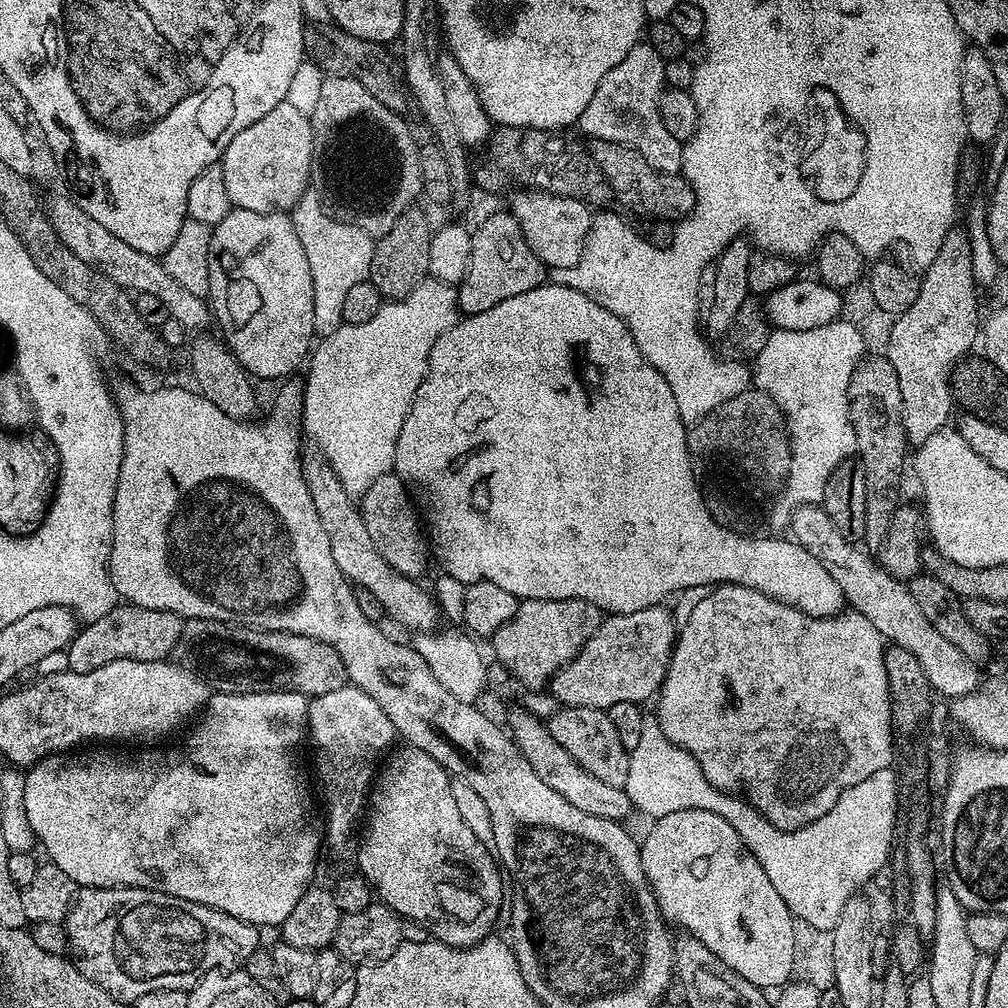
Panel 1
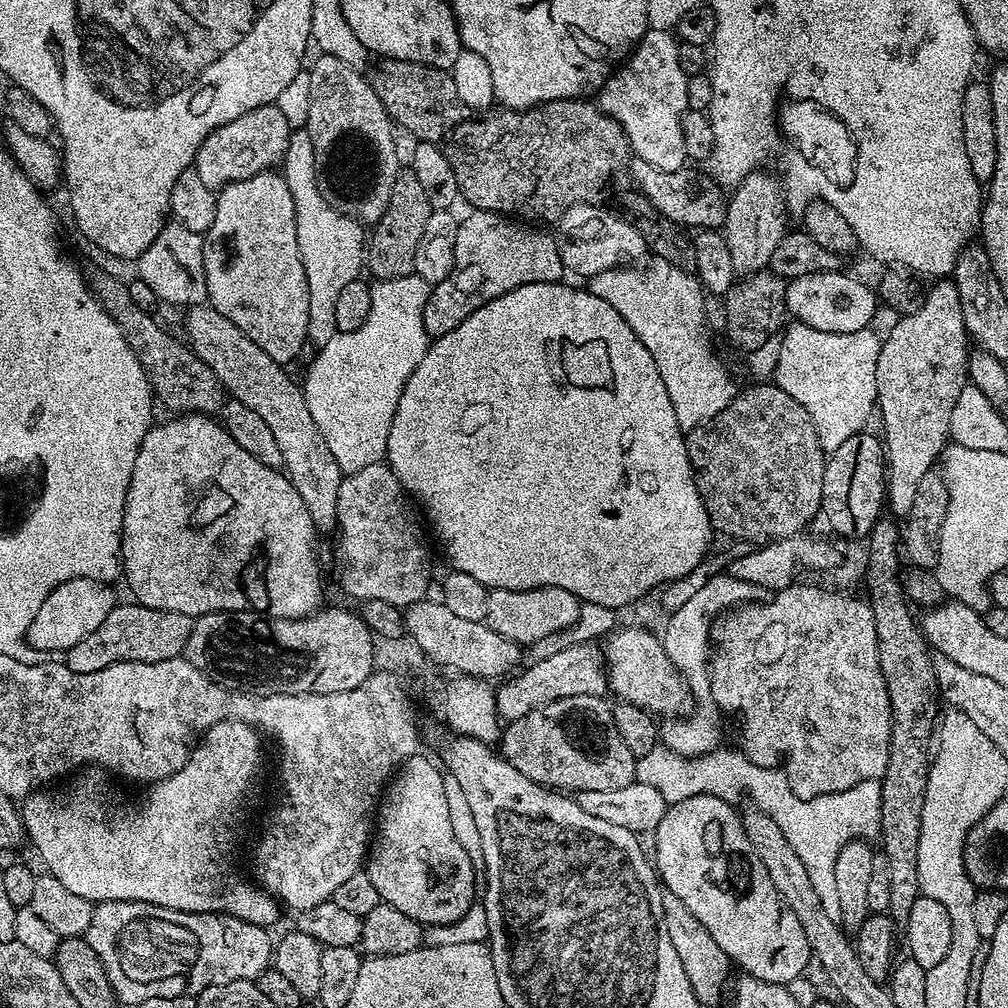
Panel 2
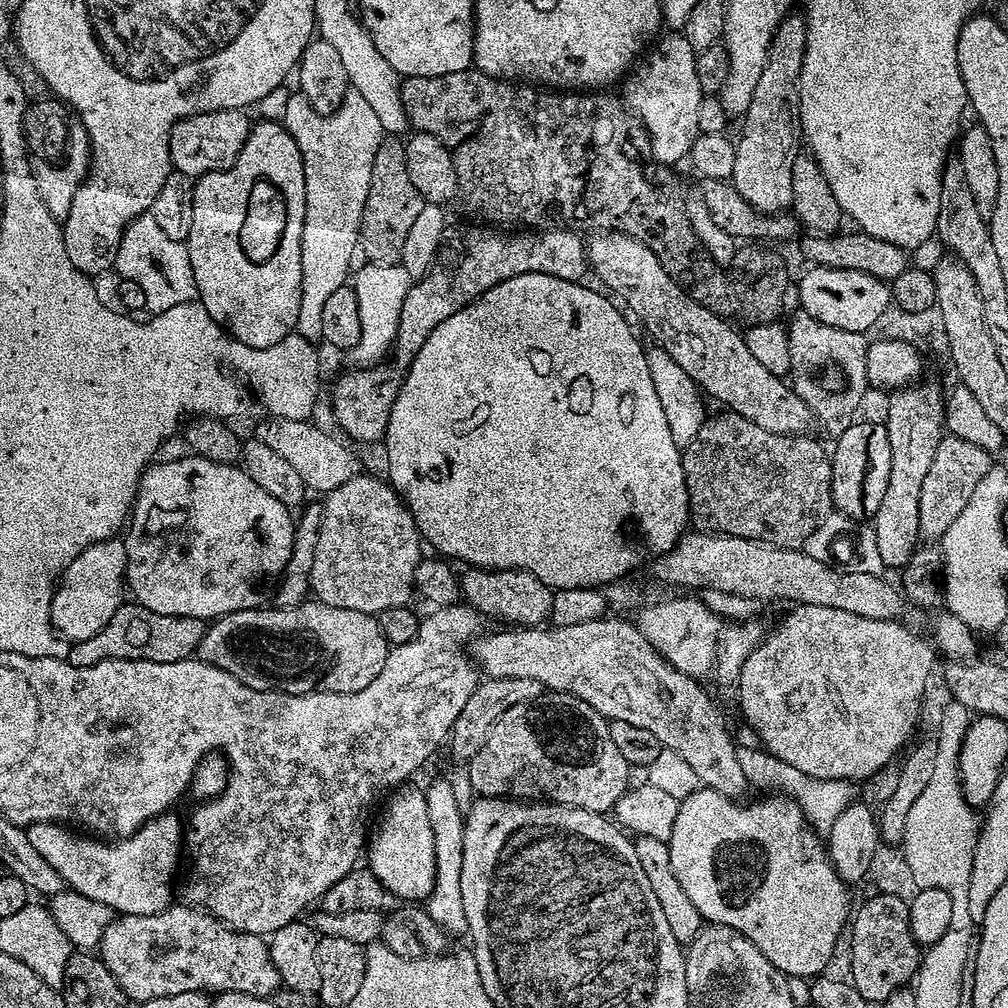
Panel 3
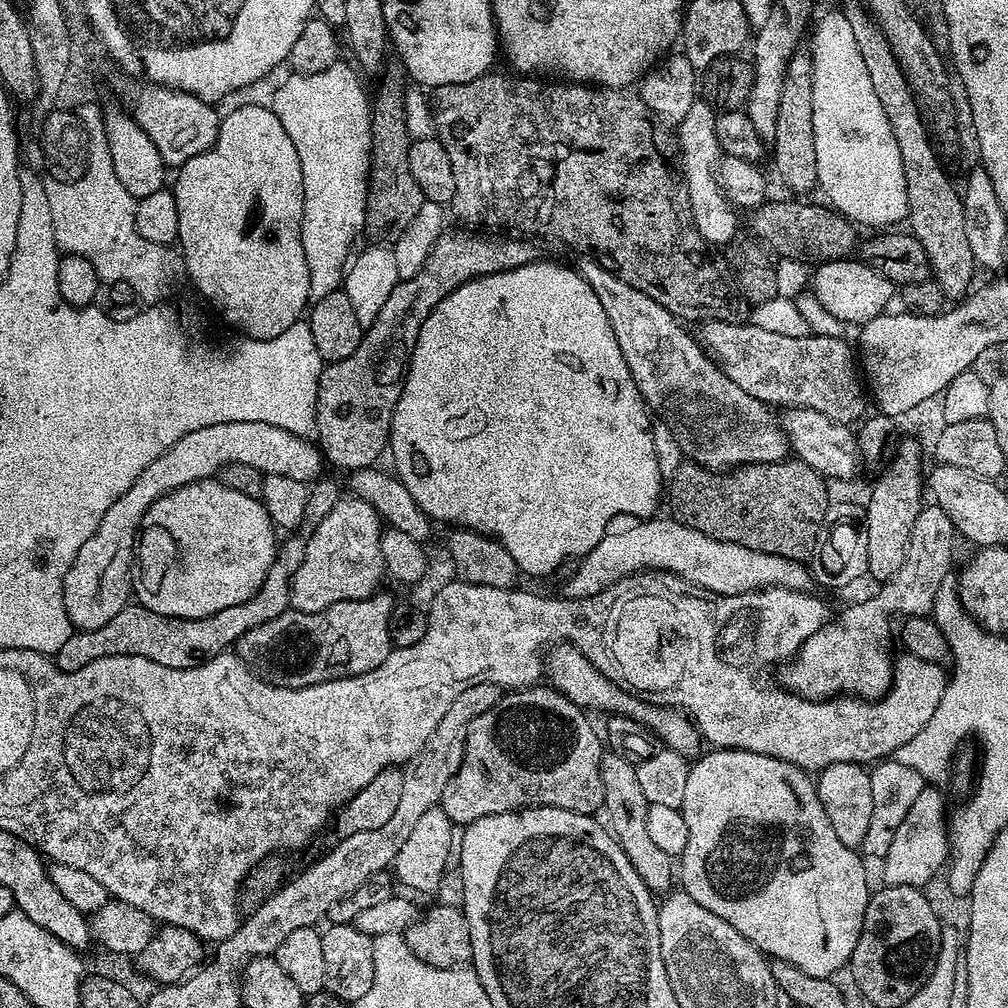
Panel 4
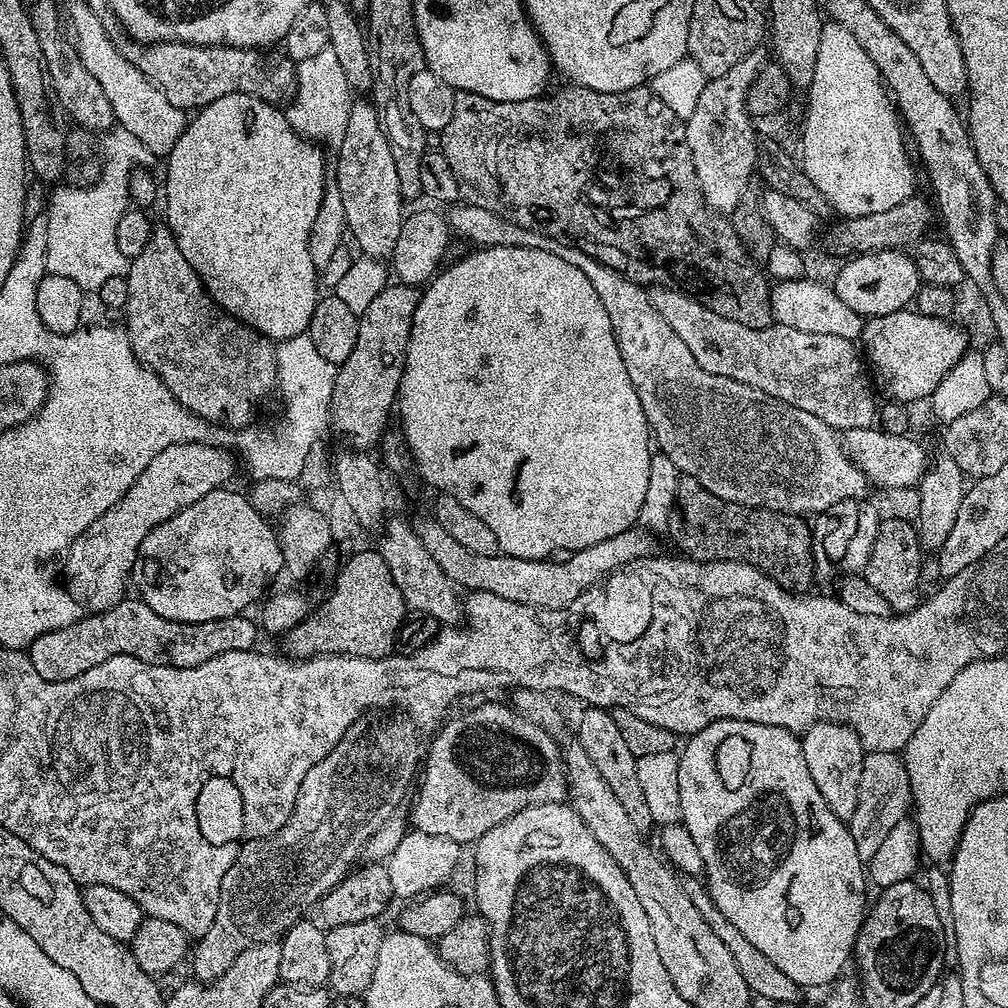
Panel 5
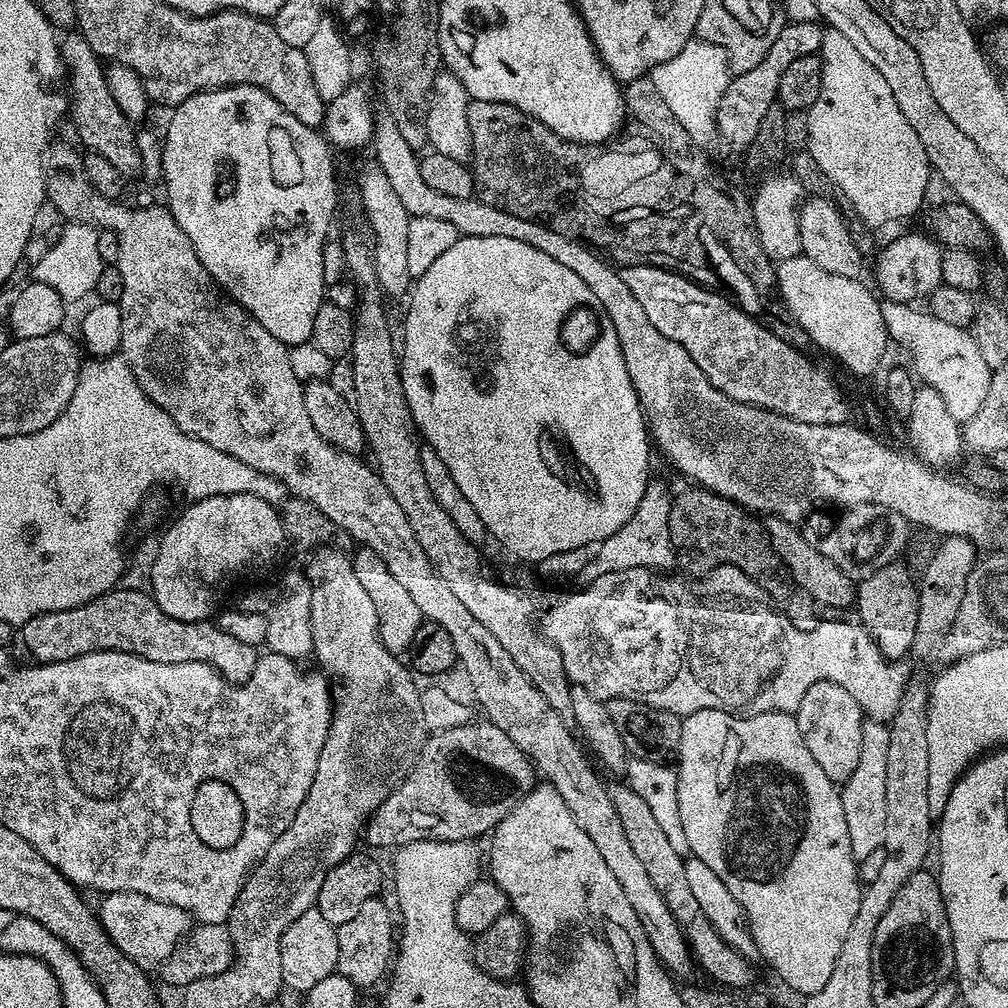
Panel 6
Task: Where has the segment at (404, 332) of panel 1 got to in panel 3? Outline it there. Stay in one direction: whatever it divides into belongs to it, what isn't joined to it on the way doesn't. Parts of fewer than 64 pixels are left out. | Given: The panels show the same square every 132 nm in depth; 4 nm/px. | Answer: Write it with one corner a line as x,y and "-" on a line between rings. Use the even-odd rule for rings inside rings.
364,262
361,265
354,272
354,287
358,294
358,319
362,321
362,338
358,338
358,346
351,348
350,357
356,363
353,365
370,368
379,365
379,360
391,353
396,343
402,302
406,302
406,294
414,281
410,274
406,274
401,263
378,266

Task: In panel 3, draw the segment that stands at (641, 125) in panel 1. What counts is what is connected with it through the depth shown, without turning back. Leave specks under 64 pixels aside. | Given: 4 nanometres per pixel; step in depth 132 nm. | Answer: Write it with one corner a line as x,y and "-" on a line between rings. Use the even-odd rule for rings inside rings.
682,34
663,36
643,53
642,62
623,77
622,99
626,107
644,123
657,164
676,166
683,156
685,159
691,153
692,144
700,135
698,110
705,94
698,86
697,49
692,48

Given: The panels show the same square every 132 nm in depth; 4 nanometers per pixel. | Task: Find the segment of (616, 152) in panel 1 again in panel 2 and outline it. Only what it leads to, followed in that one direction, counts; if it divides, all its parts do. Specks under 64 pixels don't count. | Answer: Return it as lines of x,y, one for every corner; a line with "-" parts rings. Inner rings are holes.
633,159
630,164
630,180
663,219
680,225
684,230
723,229
728,208
725,189
711,175
704,173
703,176
700,172
691,172
690,168
685,166
673,172
658,170
658,166
650,166
650,162

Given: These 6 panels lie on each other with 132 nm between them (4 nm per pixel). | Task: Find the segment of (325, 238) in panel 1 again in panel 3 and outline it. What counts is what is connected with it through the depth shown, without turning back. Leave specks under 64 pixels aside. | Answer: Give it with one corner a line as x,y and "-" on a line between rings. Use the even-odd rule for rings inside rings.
351,90
344,95
344,101
340,106
328,116
318,114
305,96
289,95
282,123
294,138
294,142
298,142
306,174
306,218
302,226
302,302
298,306
295,335
320,342
322,310
326,307
330,294
334,294
338,286
349,283
350,273
354,268
352,255
357,255
358,252
362,210
366,206
366,194
370,194
372,155
386,138
386,133
373,108
366,103
366,98

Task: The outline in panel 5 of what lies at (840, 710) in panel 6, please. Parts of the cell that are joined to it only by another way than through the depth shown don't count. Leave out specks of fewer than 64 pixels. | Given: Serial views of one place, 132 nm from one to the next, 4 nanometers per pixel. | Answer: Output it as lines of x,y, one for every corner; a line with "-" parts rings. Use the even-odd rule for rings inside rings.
820,720
804,731
800,745
802,754
806,754
806,766
810,766
810,778
814,778
814,786
818,786
822,798
826,798
826,806
830,806
838,819
849,821
858,805
859,783
866,755
858,734
846,724

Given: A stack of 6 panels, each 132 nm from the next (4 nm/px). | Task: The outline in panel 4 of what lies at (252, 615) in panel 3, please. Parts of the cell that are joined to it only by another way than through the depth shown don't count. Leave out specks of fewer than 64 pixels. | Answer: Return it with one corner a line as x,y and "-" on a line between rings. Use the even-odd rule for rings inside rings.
376,590
360,600
334,602
326,606
326,610
318,610
318,614
289,610
262,626
254,626
254,630
246,630
246,634
242,634
234,645
234,654
254,675
283,688
305,688
327,680
339,680
341,676
366,674
382,666
382,662
386,662
392,653
390,614
393,607
394,600
384,590

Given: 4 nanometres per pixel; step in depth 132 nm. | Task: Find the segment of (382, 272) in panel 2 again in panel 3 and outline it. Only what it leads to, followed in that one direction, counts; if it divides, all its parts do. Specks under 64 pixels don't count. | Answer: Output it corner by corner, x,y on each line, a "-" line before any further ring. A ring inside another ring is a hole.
385,138
372,155
370,194
366,194
366,206
362,210
358,245
362,256
364,252
363,259
370,264
390,266
400,263
402,246
410,234
410,226
414,226
425,206
422,194
414,190
414,182
410,182
410,173
406,171
404,145
403,139

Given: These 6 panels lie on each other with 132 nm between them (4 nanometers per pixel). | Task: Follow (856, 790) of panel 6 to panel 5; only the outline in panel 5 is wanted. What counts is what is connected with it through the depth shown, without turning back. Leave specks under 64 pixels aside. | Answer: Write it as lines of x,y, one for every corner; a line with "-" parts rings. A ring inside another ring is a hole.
868,752
863,760
858,805
847,821
860,860
866,862
877,854
886,835
909,815
911,799
909,775
906,774
903,759
895,752

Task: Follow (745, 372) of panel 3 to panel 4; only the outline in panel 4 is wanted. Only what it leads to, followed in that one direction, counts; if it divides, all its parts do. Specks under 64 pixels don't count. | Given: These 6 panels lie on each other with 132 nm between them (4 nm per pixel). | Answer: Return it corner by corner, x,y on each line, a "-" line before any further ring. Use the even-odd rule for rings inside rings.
791,407
783,413
782,423
791,451
821,476
832,481
848,480
859,474
861,451
857,444
857,433
849,425
840,424
834,418
826,418
826,414
818,414
818,410

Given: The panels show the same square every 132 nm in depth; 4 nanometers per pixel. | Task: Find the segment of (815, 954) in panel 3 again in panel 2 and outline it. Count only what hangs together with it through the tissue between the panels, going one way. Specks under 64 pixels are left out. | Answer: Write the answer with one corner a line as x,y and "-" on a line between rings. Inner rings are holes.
695,796
694,798
686,798
686,802
669,804
664,812
662,822
658,822
654,833
654,839
656,839
656,856
654,852
656,874
666,891
675,894
690,909
690,914
694,914
694,918
698,918
698,922
702,922
702,926
706,926
706,930
710,930
710,934
714,934
714,942
718,942
718,946
722,946
729,961
735,967
737,964
741,968
739,970
741,973
758,978
762,982
786,986
792,980
801,979
807,973
804,971
808,968
808,960
810,964
813,959
810,942
806,942
806,933
802,931
802,922
798,922
798,918
794,918
794,910
790,910
790,906
786,906
786,902
780,897
778,890
774,890
774,882
770,882
770,874
766,874
766,866
762,862
762,858
758,858
758,854
754,854
754,846
750,846
750,838
744,832
743,819
732,808
735,807
729,801
717,796

